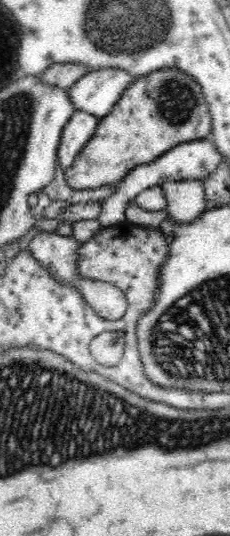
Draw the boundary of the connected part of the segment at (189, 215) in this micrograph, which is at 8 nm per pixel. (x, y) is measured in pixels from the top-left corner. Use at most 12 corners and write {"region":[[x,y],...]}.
{"region":[[163,180],[168,206],[160,230],[207,212],[203,182]]}

